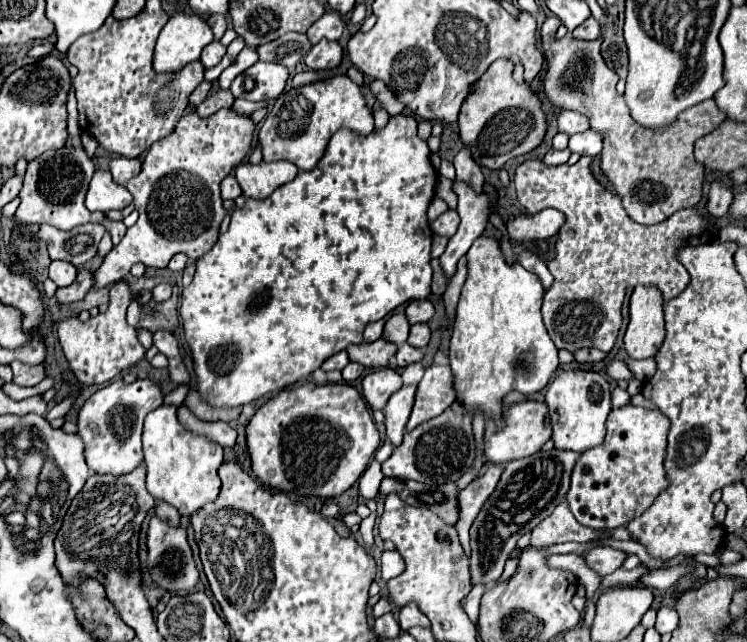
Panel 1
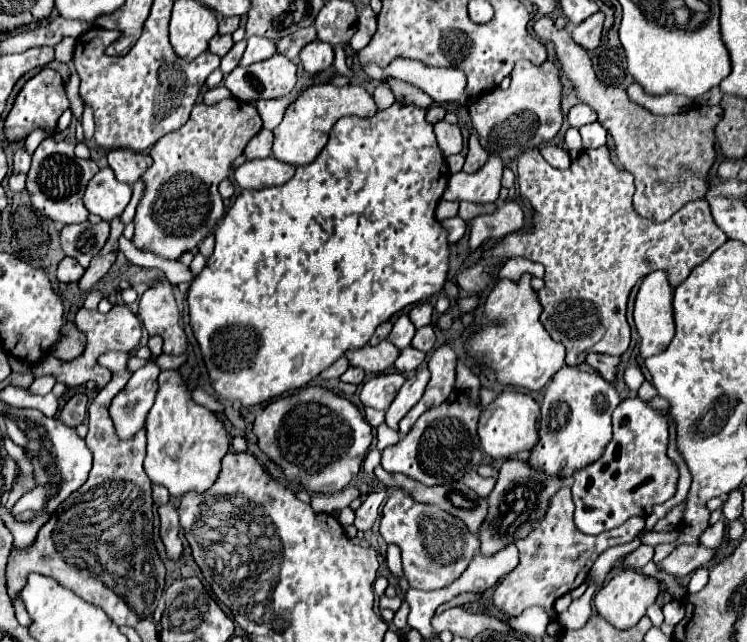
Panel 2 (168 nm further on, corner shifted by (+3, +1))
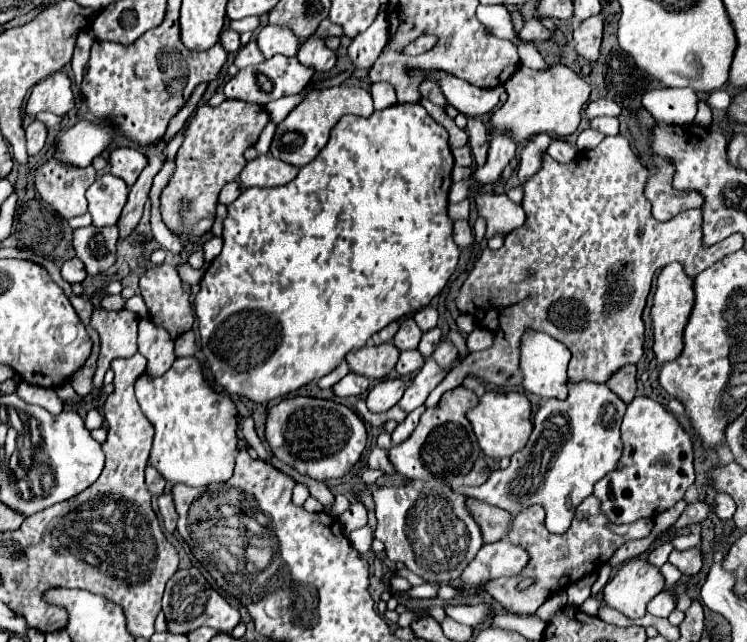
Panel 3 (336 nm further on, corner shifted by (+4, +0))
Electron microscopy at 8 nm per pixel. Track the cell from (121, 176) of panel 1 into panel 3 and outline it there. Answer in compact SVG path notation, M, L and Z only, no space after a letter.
M124 147L124 149L112 149L108 163L110 163L110 173L124 179L126 185L130 187L134 185L142 169L148 165L148 157L138 149Z

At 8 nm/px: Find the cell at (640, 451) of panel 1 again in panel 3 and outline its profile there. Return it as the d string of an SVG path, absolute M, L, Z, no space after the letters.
M634 397L622 419L622 457L616 469L602 477L592 491L600 501L602 513L616 525L656 517L676 505L692 483L692 441L688 433L684 433L676 417L658 401Z

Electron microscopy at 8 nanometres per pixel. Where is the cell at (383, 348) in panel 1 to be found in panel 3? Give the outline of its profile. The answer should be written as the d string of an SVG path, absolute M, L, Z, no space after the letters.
M392 343L366 345L358 351L350 351L346 361L350 369L368 379L384 379L396 365L400 351Z

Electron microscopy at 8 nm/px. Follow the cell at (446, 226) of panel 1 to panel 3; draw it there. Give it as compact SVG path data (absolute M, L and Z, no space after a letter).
M454 221L454 241L462 249L474 242L468 221Z

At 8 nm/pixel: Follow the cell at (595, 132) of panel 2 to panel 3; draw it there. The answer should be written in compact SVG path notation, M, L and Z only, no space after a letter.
M598 117L590 121L590 127L604 135L618 135L618 119L616 117Z

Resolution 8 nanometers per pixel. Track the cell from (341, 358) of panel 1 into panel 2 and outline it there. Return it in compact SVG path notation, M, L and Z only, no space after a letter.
M343 356L343 358L339 358L331 368L327 368L323 374L321 374L321 378L323 380L331 380L331 378L339 378L345 370L349 368L349 360Z

